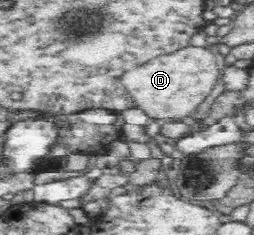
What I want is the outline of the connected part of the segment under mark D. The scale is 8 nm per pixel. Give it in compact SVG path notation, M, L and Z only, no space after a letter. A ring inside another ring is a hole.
M186 46L140 65L134 71L134 77L124 83L124 87L134 99L135 107L146 115L154 119L180 120L191 115L212 93L222 74L221 66L219 55L212 53L208 47Z

